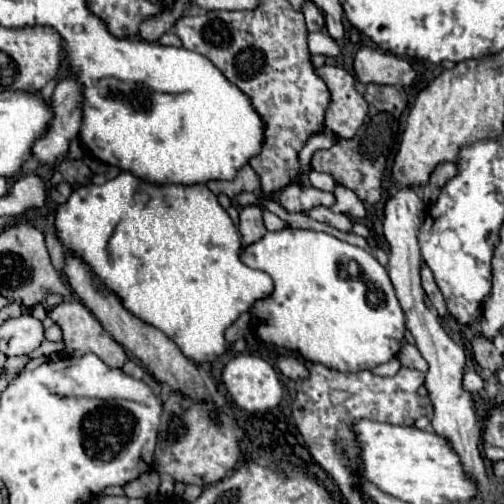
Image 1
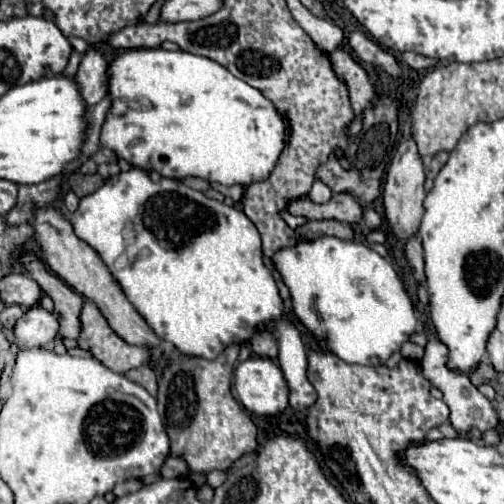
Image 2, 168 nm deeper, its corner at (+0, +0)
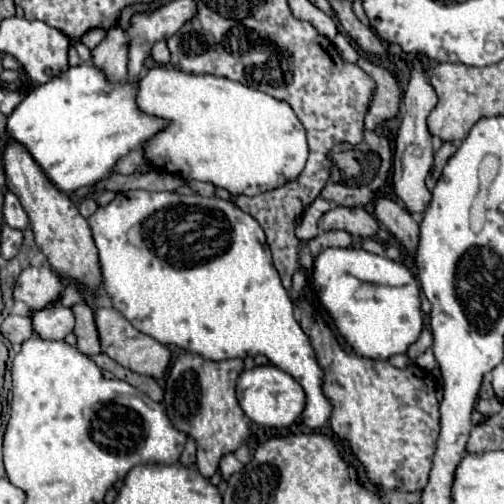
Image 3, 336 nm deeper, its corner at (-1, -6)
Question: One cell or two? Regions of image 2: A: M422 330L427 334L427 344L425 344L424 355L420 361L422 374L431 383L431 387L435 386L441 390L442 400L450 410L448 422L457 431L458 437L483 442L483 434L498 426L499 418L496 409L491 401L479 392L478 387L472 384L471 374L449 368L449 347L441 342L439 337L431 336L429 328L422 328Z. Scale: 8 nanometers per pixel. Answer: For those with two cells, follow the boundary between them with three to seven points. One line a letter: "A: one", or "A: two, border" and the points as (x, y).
A: one

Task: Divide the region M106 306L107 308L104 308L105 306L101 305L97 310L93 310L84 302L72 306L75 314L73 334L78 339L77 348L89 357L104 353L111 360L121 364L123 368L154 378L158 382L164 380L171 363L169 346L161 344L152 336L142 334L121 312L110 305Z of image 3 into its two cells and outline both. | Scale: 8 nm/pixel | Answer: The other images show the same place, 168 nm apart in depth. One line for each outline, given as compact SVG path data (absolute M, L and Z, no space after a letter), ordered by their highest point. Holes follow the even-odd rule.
M83 303L72 306L75 314L73 334L77 336L77 348L84 354L97 356L102 354L100 338L95 321L95 310Z
M101 305L95 310L95 321L102 352L109 356L111 360L121 364L123 368L128 368L128 370L132 370L132 372L137 374L154 378L158 382L164 380L171 363L169 346L161 344L152 336L142 334L142 332L139 332L130 324L130 321L121 312L118 312L110 305L106 306L107 308L104 308L105 306Z

